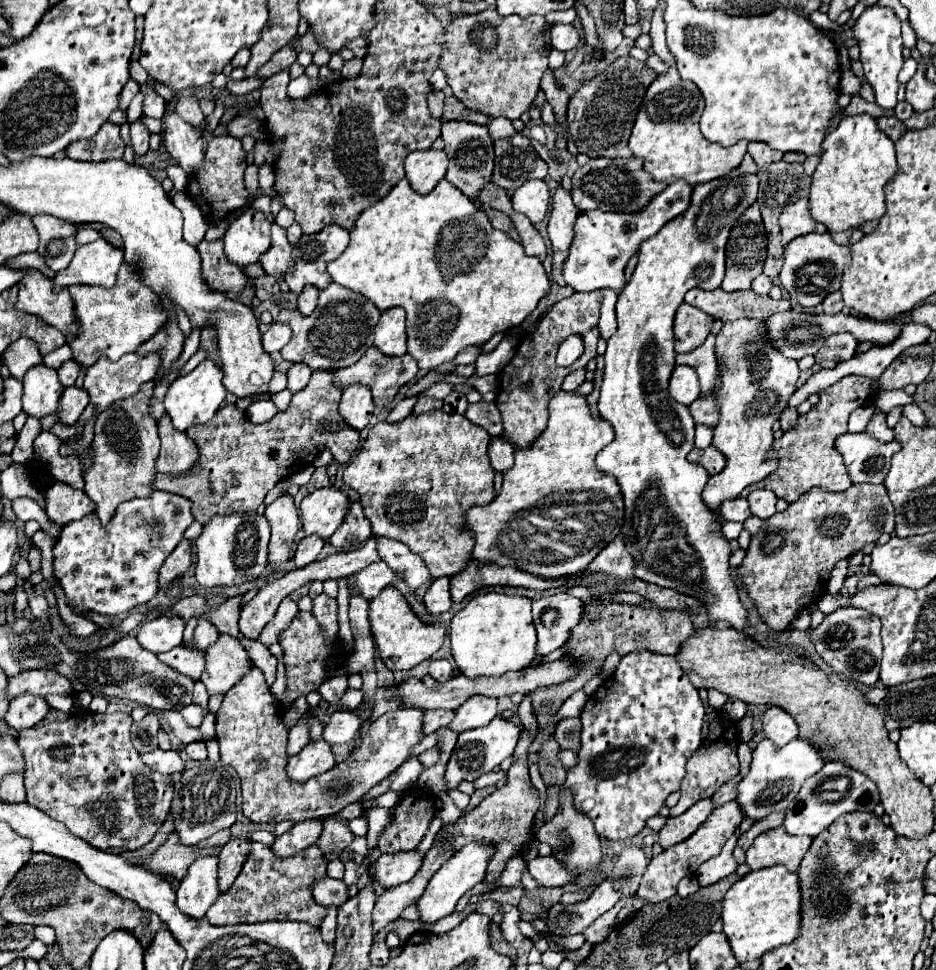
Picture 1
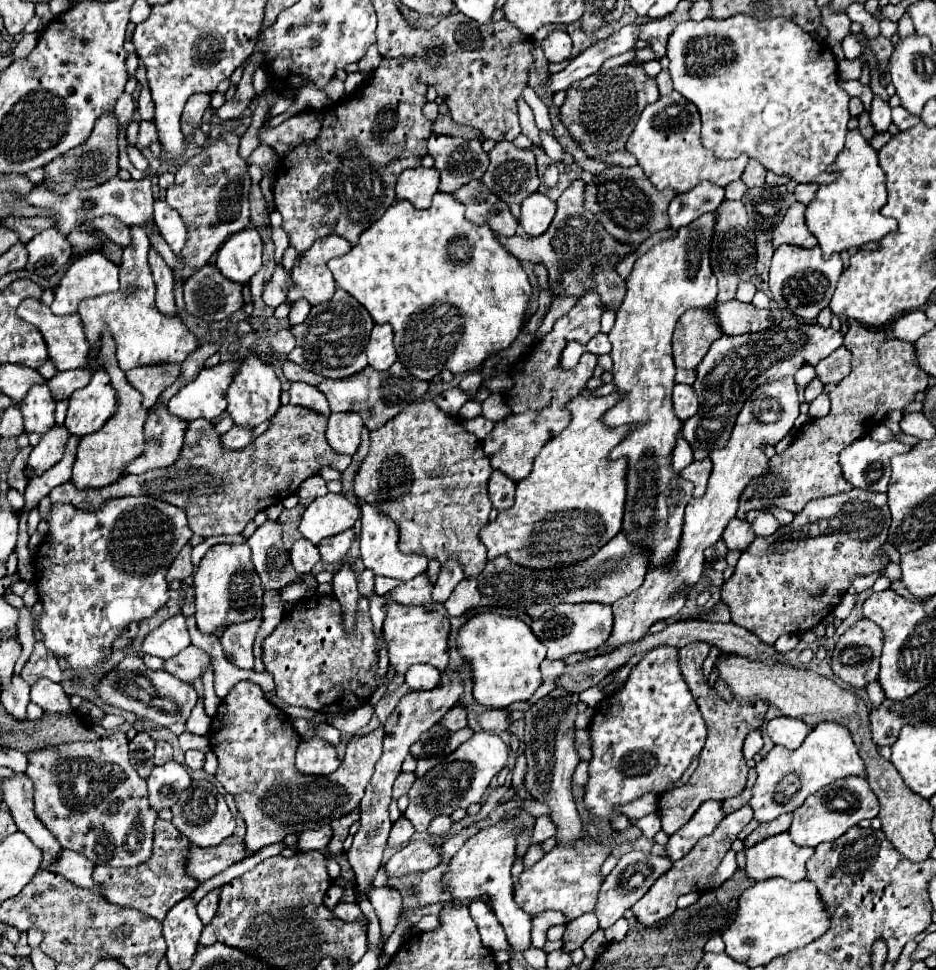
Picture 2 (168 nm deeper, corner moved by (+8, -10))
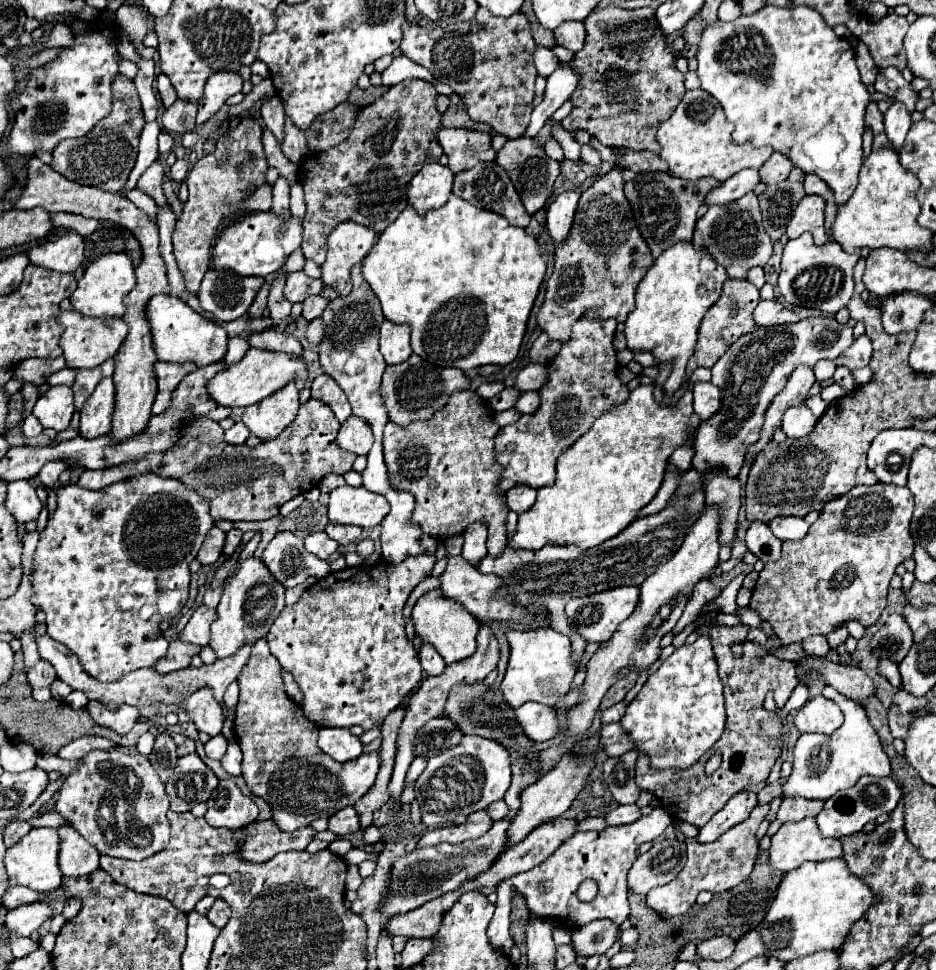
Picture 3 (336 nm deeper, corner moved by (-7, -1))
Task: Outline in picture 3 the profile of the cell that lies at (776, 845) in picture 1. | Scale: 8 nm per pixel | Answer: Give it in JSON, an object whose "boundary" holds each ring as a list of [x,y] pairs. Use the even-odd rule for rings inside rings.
{"boundary":[[[806,817],[796,823],[788,821],[772,837],[770,861],[772,861],[772,867],[776,867],[780,871],[794,871],[806,861],[826,861],[826,859],[836,859],[836,857],[842,857],[842,843],[840,843],[840,839],[822,837],[816,827],[816,817]]]}

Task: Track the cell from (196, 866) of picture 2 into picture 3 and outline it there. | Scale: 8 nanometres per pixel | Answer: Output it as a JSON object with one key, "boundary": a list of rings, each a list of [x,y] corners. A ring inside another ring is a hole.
{"boundary":[[[274,819],[254,821],[246,827],[246,841],[244,849],[240,849],[240,855],[246,861],[264,863],[282,851],[304,851],[314,835],[316,831],[310,825],[286,833],[276,825]]]}

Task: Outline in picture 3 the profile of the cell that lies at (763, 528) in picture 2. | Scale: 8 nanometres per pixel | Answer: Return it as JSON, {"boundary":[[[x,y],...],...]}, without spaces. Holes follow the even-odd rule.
{"boundary":[[[776,517],[776,521],[770,523],[772,533],[782,541],[800,541],[808,533],[808,523],[798,517]]]}

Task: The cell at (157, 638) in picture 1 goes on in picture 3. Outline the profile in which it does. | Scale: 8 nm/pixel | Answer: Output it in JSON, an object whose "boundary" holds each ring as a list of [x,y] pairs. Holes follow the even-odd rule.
{"boundary":[[[200,605],[194,611],[194,615],[190,617],[188,625],[182,629],[180,639],[200,645],[200,647],[206,647],[208,639],[210,639],[210,625],[214,619],[216,619],[216,609],[208,609],[206,605]]]}

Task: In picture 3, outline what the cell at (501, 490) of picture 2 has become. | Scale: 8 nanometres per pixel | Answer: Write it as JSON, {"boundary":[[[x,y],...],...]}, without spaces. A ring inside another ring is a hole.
{"boundary":[[[514,487],[506,495],[506,505],[514,513],[526,513],[536,503],[536,491],[528,487]]]}

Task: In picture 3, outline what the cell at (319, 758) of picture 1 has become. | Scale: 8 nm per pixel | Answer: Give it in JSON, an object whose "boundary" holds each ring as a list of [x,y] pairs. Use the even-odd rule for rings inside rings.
{"boundary":[[[320,729],[320,749],[336,761],[350,761],[362,755],[362,741],[348,729]]]}

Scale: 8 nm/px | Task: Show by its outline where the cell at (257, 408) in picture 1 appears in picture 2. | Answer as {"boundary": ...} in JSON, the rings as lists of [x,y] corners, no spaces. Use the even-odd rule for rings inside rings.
{"boundary":[[[233,426],[227,434],[223,434],[223,440],[221,440],[227,448],[233,448],[233,450],[239,450],[247,444],[253,442],[253,428],[247,428],[247,426]]]}

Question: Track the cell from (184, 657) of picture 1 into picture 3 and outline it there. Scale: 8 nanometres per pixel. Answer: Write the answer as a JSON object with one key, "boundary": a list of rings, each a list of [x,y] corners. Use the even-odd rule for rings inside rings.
{"boundary":[[[156,473],[116,481],[100,491],[70,483],[56,493],[58,507],[40,533],[30,573],[34,587],[30,601],[46,615],[48,635],[66,645],[88,675],[104,683],[118,681],[130,671],[152,667],[168,649],[168,641],[160,635],[160,623],[180,615],[184,609],[190,563],[196,559],[206,533],[214,527],[208,501],[182,481]]]}

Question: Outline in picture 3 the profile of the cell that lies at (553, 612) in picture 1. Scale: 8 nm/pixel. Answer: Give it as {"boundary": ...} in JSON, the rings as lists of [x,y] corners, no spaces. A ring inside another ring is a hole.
{"boundary":[[[616,587],[616,589],[606,589],[588,597],[580,597],[580,599],[572,599],[566,605],[566,615],[572,623],[572,627],[586,639],[586,641],[608,641],[616,627],[628,619],[636,607],[638,607],[638,599],[640,599],[640,589],[638,587]]]}

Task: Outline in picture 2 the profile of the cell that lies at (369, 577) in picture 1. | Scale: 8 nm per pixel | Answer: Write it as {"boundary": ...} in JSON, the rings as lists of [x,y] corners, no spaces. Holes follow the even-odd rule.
{"boundary":[[[423,574],[421,578],[413,578],[413,580],[403,582],[401,586],[387,592],[383,598],[389,602],[397,602],[397,604],[421,606],[421,604],[431,602],[431,588],[433,588],[433,584],[429,582],[427,574]]]}

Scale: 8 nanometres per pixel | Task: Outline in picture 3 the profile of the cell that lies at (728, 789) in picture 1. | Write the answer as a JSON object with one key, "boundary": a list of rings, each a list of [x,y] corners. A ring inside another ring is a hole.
{"boundary":[[[782,779],[782,783],[770,783],[770,785],[764,785],[764,789],[758,793],[758,801],[760,803],[770,803],[774,797],[782,797],[782,785],[786,783],[786,779]]]}

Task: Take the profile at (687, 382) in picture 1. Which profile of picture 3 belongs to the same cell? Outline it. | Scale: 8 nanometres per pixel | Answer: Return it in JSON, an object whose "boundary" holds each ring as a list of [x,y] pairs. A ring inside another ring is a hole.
{"boundary":[[[696,383],[694,385],[694,413],[702,419],[710,419],[720,409],[720,389],[712,383]]]}

